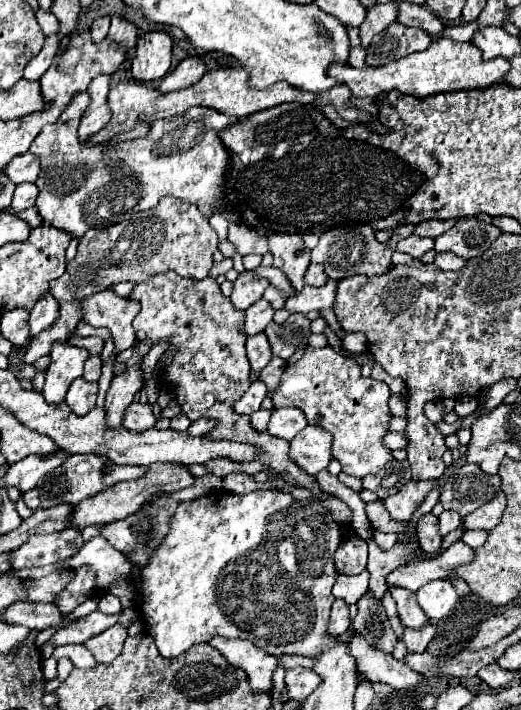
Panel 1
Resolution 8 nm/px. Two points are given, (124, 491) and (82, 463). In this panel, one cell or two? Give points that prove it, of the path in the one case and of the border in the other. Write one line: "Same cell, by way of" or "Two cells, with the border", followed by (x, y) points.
Two cells, with the border (95, 495), (103, 493), (103, 490), (107, 490), (107, 488), (111, 488), (111, 486), (115, 486), (119, 482), (139, 478)

